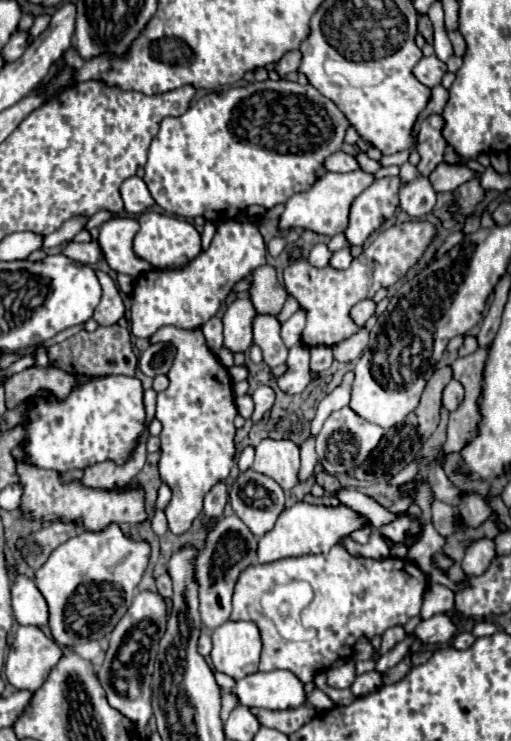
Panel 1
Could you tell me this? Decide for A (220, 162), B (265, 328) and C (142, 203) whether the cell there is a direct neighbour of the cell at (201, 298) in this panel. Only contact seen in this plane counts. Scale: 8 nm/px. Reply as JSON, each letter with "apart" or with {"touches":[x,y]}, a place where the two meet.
{"A":{"touches":[226,220]},"B":"apart","C":"apart"}

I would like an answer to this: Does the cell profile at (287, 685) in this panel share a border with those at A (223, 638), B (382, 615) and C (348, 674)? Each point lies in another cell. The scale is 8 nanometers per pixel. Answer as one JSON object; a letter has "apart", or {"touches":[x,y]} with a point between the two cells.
{"A":{"touches":[247,675]},"B":{"touches":[284,670]},"C":"apart"}

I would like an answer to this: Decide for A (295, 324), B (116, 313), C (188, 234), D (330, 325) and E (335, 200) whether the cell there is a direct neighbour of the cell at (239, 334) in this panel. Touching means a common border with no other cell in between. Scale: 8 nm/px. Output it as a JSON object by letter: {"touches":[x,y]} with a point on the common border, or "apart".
{"A":"apart","B":"apart","C":"apart","D":"apart","E":"apart"}

